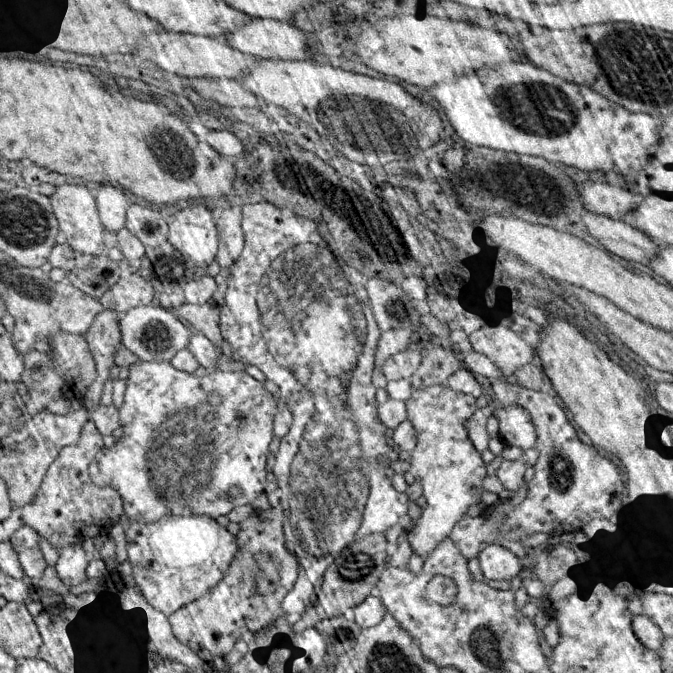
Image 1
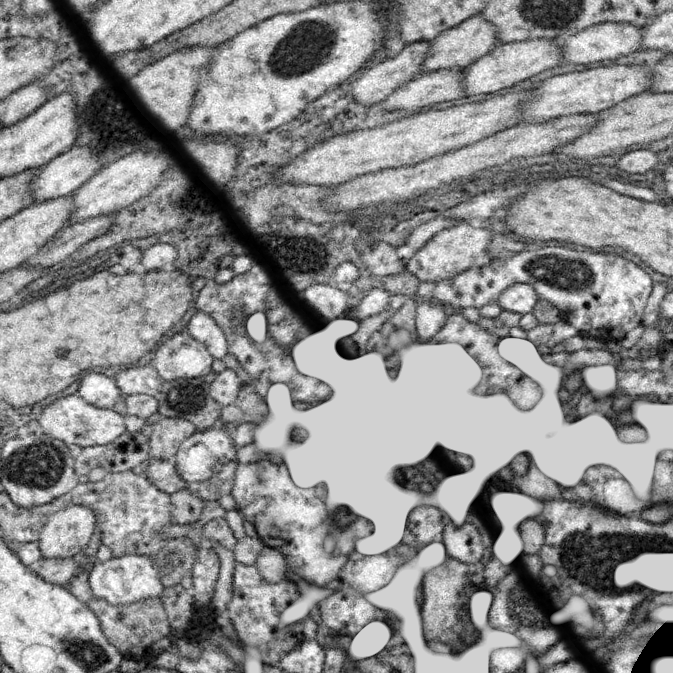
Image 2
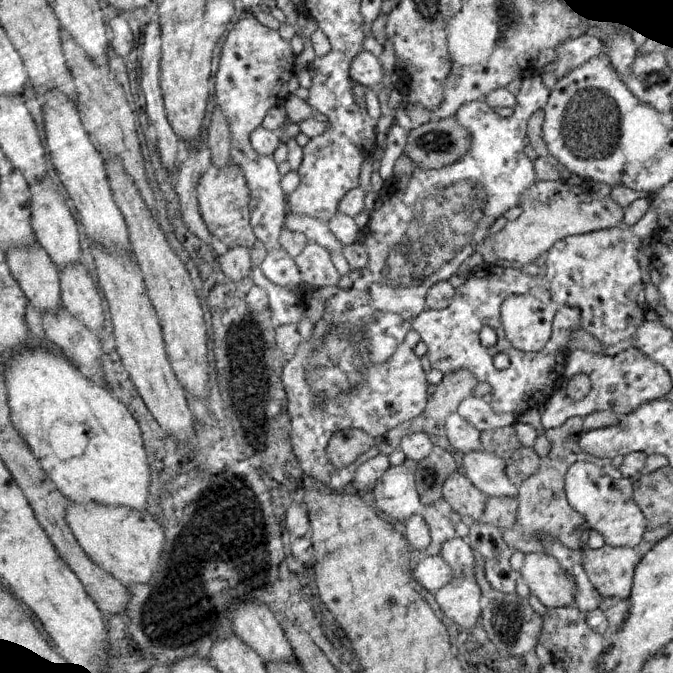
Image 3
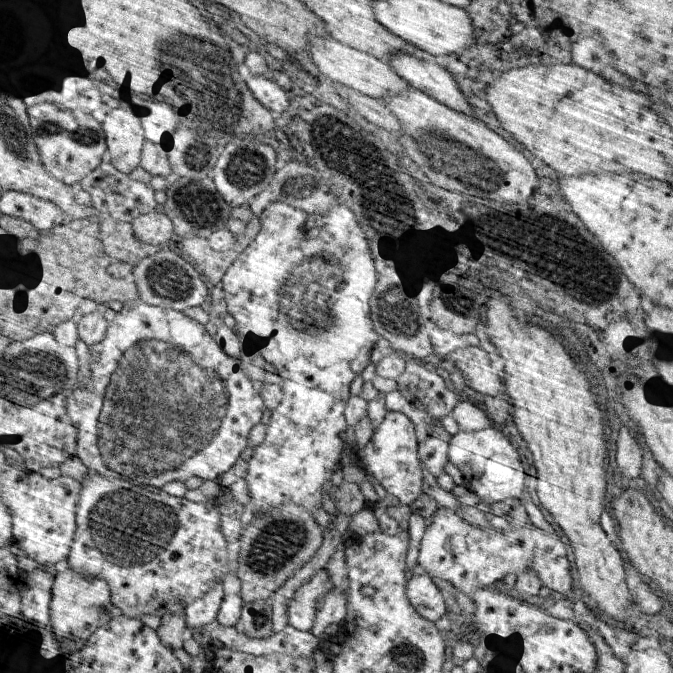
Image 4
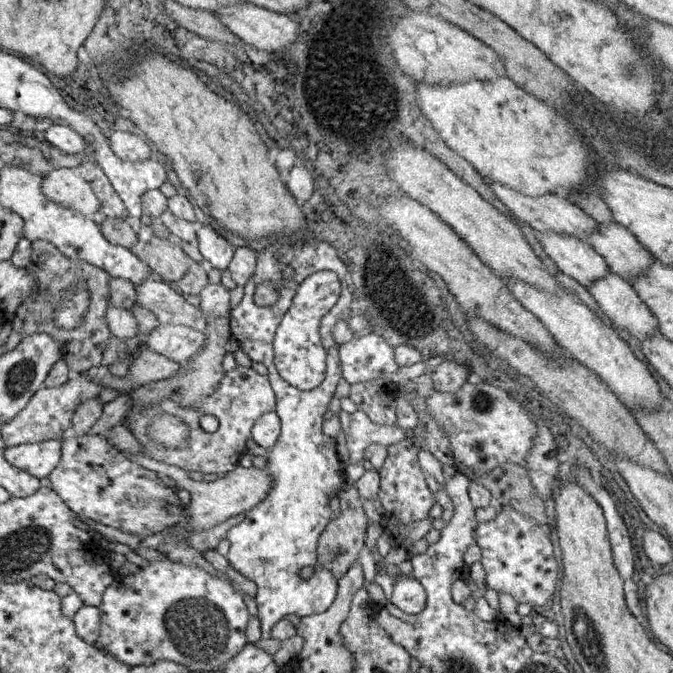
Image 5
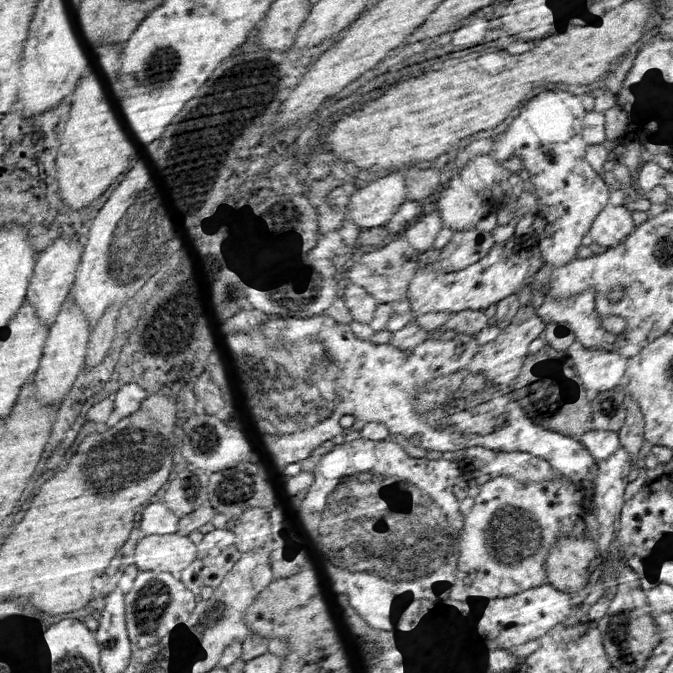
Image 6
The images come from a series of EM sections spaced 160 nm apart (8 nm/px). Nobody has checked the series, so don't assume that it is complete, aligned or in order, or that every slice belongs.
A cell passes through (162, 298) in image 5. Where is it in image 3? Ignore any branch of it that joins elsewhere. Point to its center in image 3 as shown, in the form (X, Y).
(461, 434)

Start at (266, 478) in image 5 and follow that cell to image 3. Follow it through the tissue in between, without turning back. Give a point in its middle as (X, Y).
(551, 209)

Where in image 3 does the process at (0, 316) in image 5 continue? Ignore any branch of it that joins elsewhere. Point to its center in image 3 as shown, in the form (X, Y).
(606, 503)

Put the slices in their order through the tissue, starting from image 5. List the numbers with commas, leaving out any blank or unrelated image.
5, 3, 2, 1, 6, 4

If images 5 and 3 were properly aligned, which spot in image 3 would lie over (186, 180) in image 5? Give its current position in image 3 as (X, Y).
(405, 552)

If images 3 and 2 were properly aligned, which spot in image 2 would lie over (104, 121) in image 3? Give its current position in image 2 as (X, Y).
(573, 139)

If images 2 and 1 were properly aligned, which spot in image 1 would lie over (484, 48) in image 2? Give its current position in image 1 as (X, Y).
(652, 228)

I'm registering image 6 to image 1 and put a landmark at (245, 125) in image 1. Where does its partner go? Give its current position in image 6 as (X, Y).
(124, 362)

